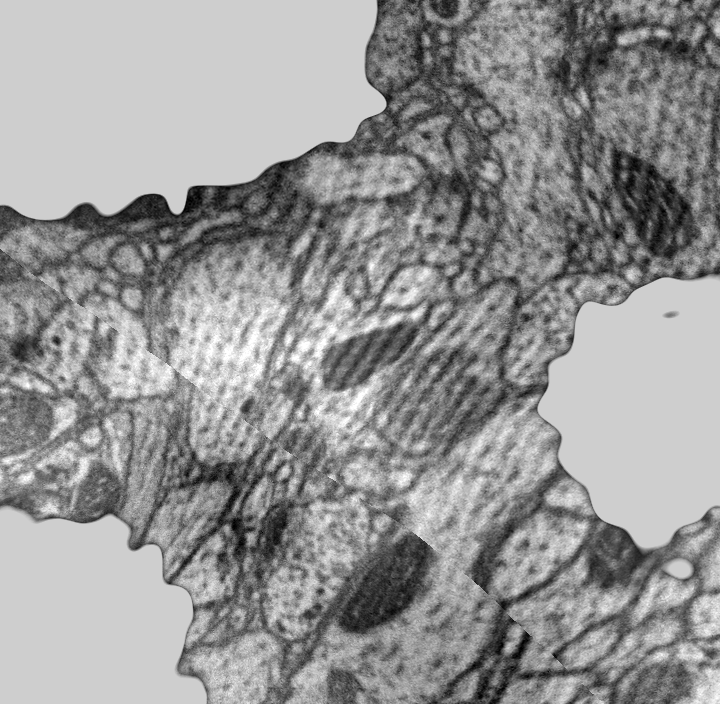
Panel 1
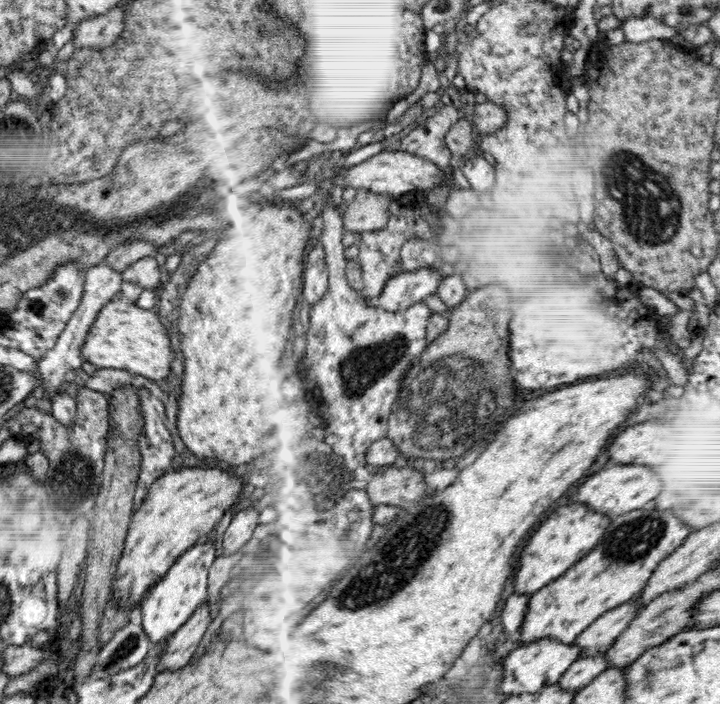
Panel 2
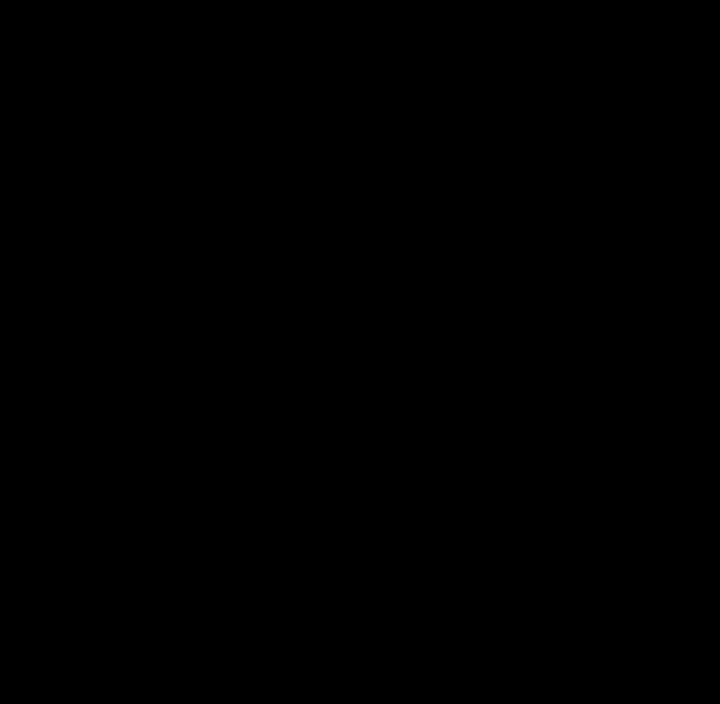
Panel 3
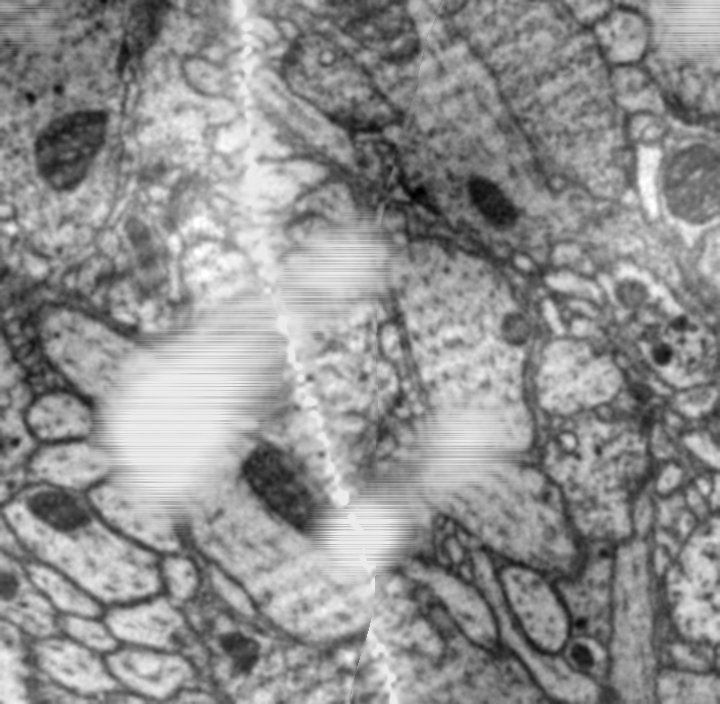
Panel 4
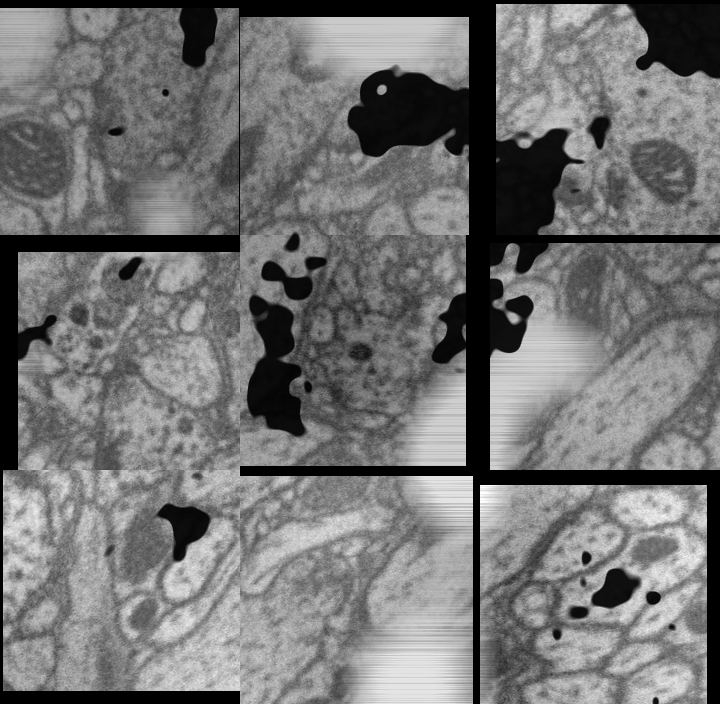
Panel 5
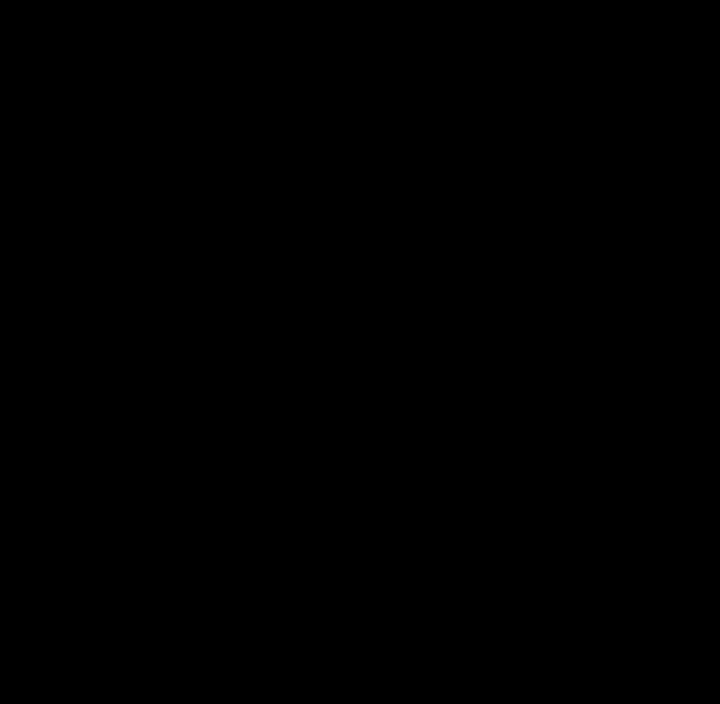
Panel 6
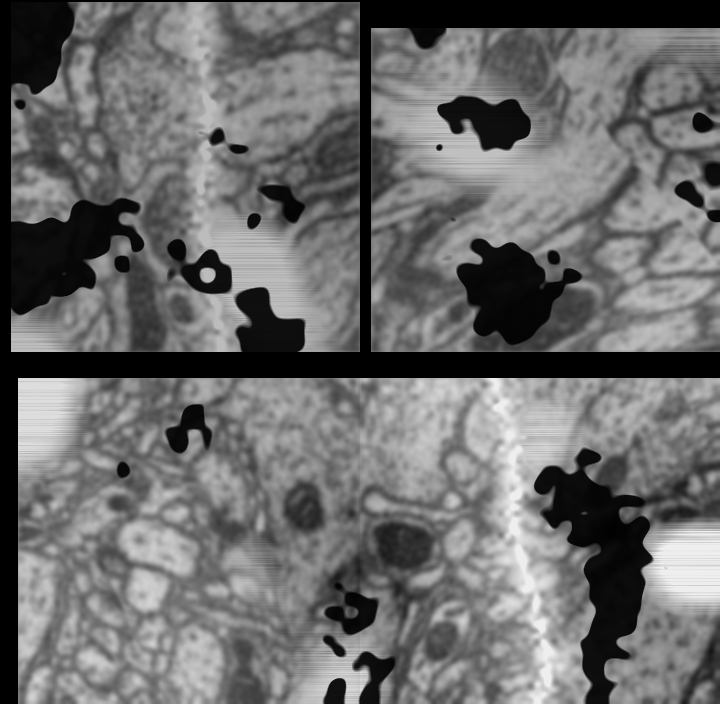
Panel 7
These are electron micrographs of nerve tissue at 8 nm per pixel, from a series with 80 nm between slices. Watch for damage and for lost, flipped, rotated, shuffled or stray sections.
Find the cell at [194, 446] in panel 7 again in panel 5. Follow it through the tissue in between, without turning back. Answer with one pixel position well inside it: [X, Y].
[531, 109]

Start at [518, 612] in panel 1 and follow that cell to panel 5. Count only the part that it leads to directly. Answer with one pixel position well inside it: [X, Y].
[655, 561]

